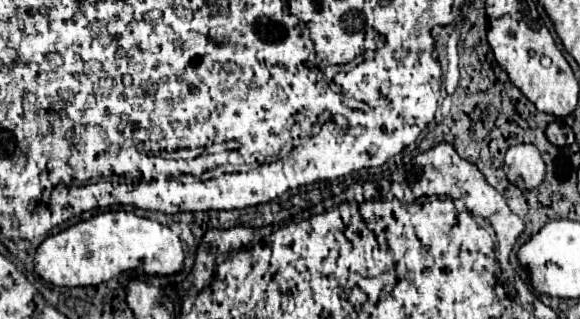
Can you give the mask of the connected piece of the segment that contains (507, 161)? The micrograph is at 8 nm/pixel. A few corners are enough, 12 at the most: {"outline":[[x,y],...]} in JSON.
{"outline":[[534,144],[508,148],[504,174],[514,186],[532,190],[546,164]]}

